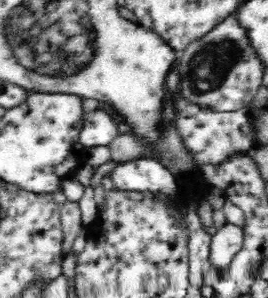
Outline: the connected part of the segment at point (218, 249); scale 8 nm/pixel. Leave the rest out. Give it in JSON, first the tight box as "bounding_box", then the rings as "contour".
{"bounding_box":[209,221,244,273],"contour":[[[226,221],[225,225],[212,236],[209,261],[224,273],[243,248],[244,241],[243,228]]]}

